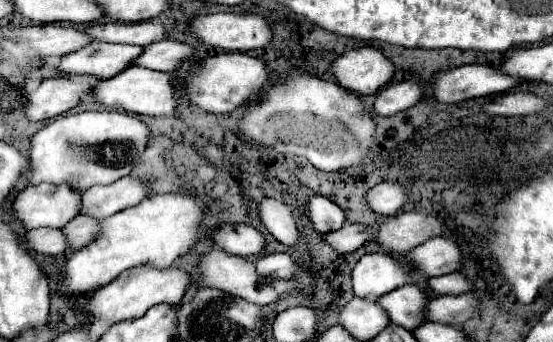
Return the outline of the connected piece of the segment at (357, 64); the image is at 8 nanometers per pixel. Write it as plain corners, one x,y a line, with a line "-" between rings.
372,46
348,50
330,64
338,84
358,96
376,94
394,74
394,66

